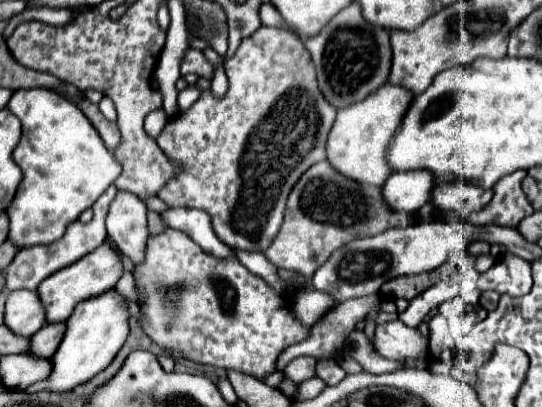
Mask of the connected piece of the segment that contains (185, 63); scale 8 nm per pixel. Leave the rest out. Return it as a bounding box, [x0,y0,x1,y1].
[180,48,212,78]

